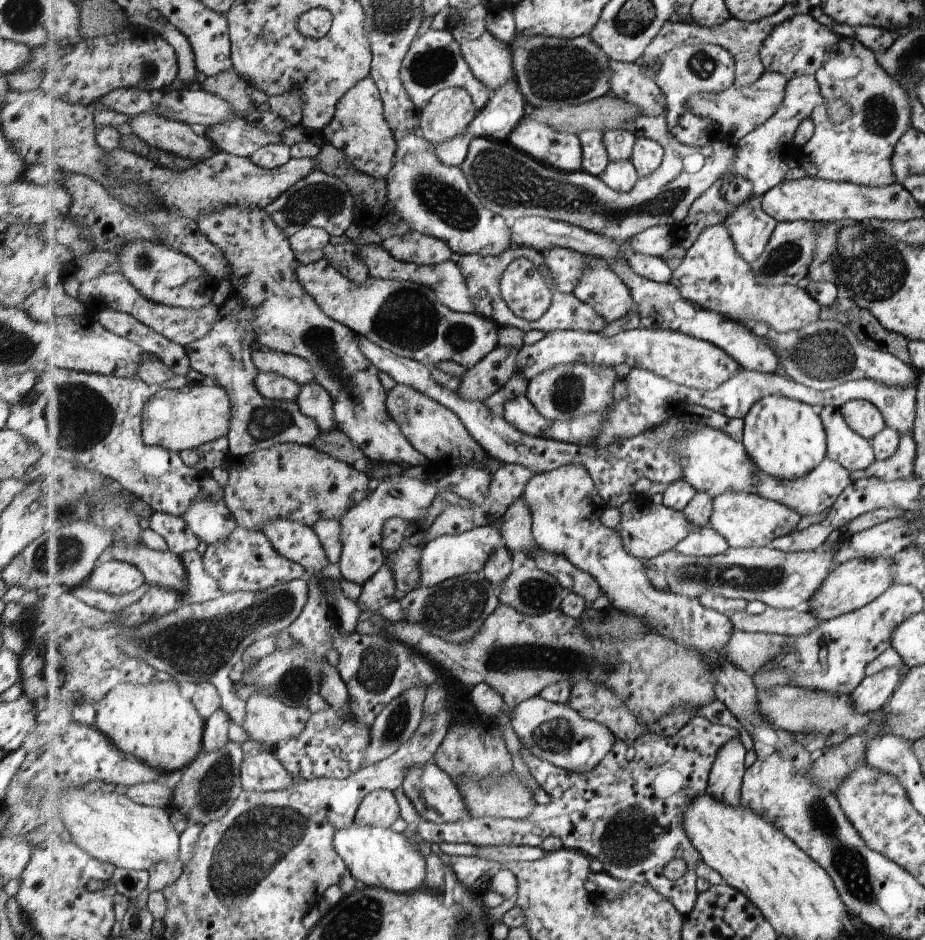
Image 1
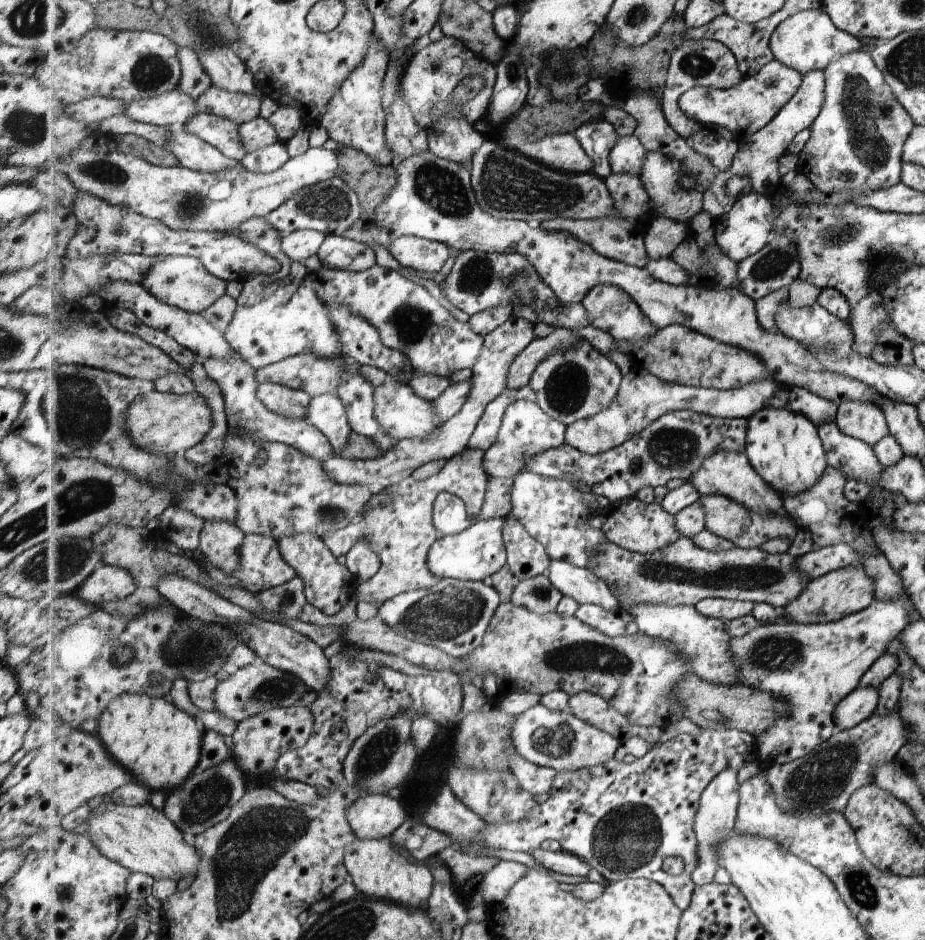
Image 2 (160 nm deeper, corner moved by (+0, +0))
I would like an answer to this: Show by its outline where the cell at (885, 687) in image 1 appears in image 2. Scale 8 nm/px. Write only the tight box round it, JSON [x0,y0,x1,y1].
[834,686,880,730]

